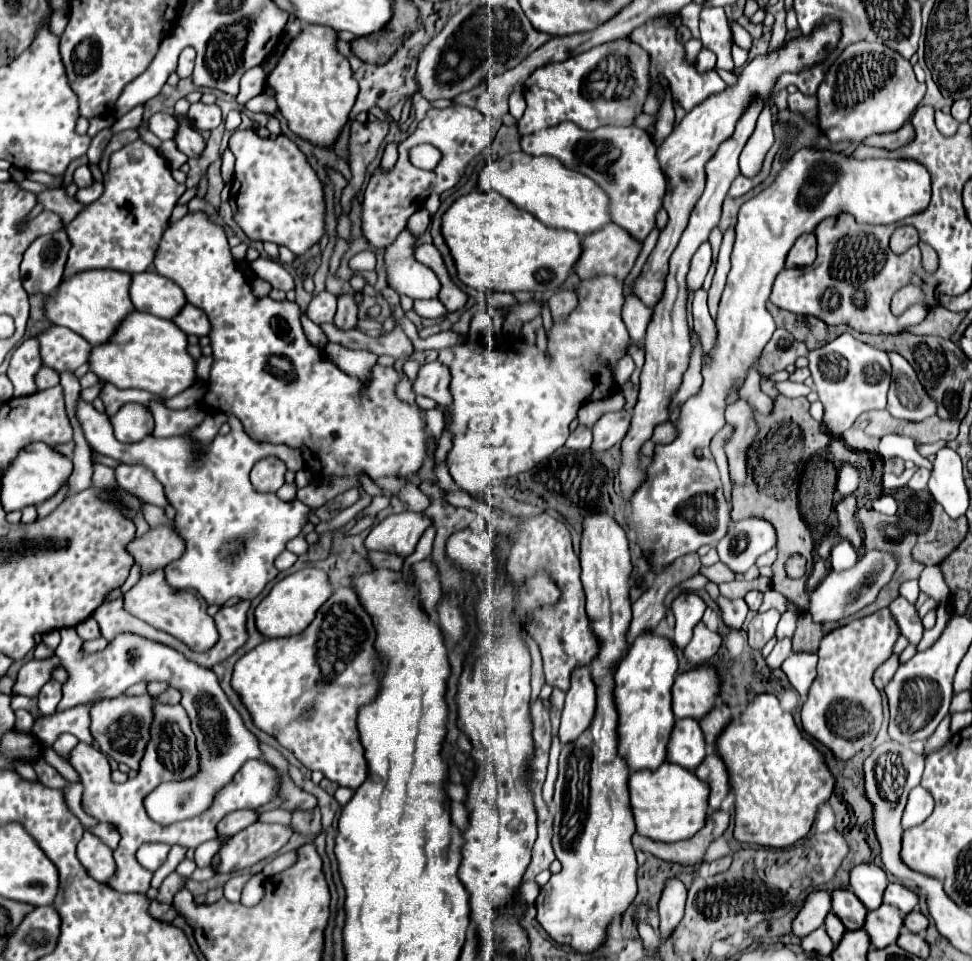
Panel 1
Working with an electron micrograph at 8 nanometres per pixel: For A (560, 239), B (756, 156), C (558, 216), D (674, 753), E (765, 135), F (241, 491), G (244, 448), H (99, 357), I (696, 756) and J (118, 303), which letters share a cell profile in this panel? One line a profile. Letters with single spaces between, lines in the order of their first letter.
A
B E
C
D I
F G
H
J

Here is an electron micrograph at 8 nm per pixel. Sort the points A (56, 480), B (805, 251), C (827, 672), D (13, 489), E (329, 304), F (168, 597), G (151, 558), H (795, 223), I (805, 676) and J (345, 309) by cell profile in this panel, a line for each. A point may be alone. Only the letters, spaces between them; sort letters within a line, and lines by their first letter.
A D
B
C
E
F
G
H
I
J

